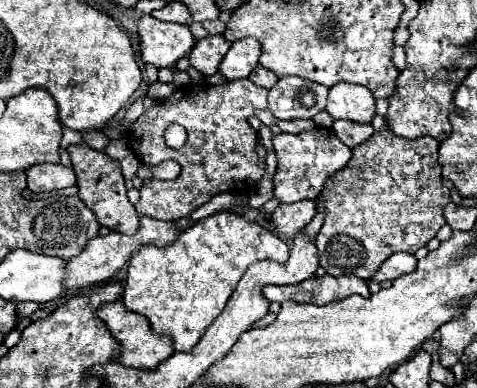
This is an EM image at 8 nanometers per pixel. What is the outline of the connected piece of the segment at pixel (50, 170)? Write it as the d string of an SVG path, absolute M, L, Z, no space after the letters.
M36 164L26 170L26 176L30 192L48 192L76 184L74 170L62 164Z

